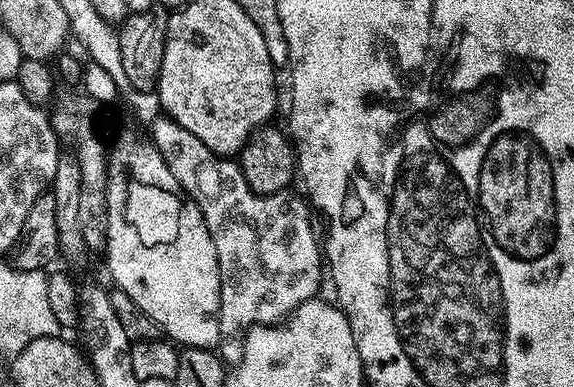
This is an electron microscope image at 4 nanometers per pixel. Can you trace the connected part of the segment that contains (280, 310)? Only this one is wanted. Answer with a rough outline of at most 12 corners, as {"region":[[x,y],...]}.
{"region":[[173,119],[150,142],[198,205],[220,270],[218,354],[317,298],[322,247],[292,189]]}

